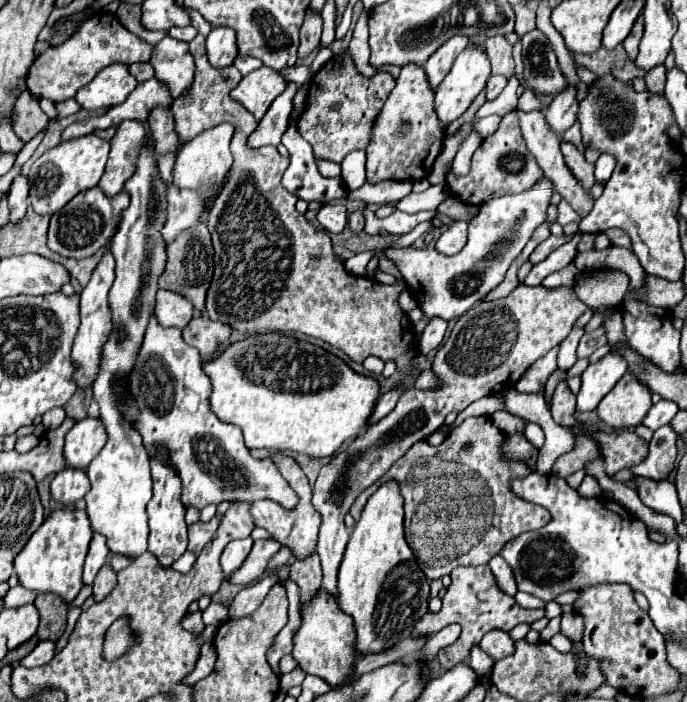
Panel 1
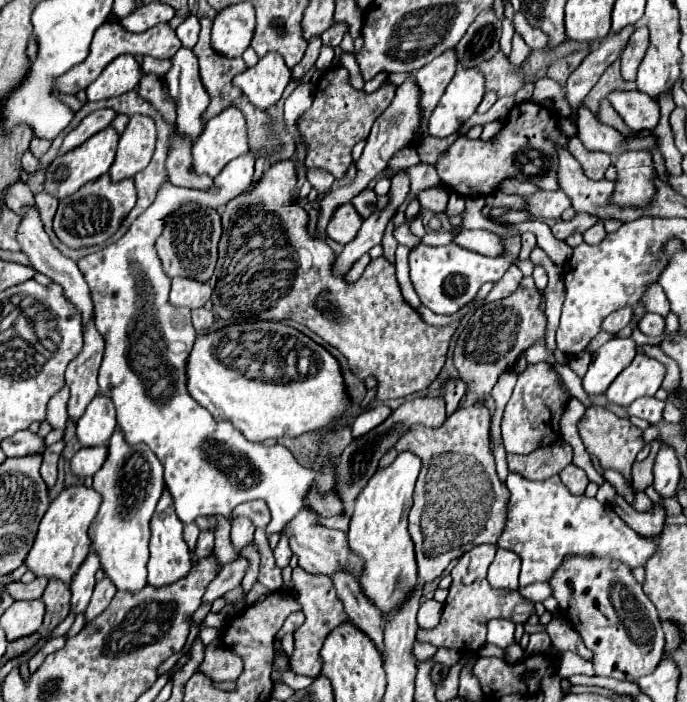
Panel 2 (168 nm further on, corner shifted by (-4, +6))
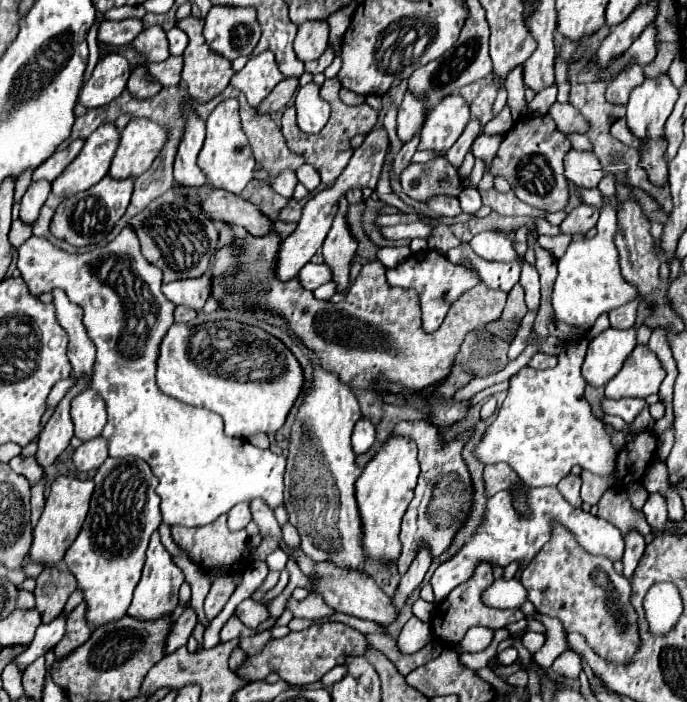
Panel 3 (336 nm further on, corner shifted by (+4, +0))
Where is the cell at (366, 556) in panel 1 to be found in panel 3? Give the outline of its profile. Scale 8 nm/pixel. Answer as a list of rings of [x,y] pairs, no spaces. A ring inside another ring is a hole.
[[[390,437],[368,461],[360,479],[356,481],[356,501],[364,525],[362,545],[366,555],[370,555],[376,561],[396,561],[402,551],[398,533],[400,533],[400,521],[414,497],[416,479],[420,473],[416,455],[418,447],[412,439]]]

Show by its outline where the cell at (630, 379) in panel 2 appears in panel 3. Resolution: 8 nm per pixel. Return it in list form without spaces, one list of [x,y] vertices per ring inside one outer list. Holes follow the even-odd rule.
[[[636,345],[630,357],[624,361],[622,369],[606,383],[606,397],[648,397],[658,393],[660,383],[664,381],[666,371],[646,345]]]

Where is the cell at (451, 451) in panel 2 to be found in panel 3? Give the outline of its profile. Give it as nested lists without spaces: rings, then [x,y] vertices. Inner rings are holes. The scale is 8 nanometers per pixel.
[[[402,421],[394,427],[392,435],[414,439],[414,443],[418,445],[418,461],[420,461],[416,495],[402,519],[402,531],[400,531],[402,553],[400,559],[396,561],[398,573],[406,573],[422,541],[426,541],[430,545],[432,555],[438,557],[442,551],[448,549],[454,533],[462,527],[462,523],[468,517],[470,501],[472,501],[472,483],[470,483],[468,467],[460,455],[468,435],[460,435],[452,443],[442,443],[438,441],[438,431],[430,427],[430,423],[426,421]]]

